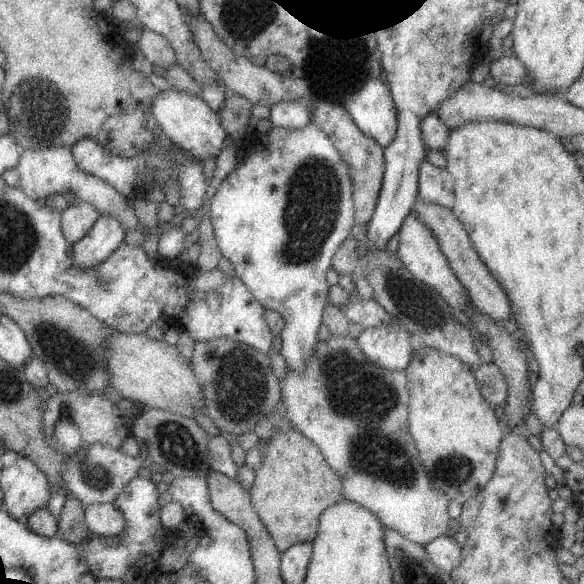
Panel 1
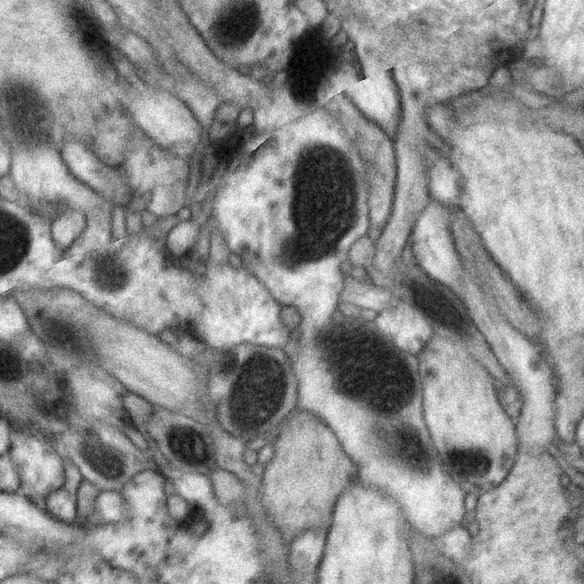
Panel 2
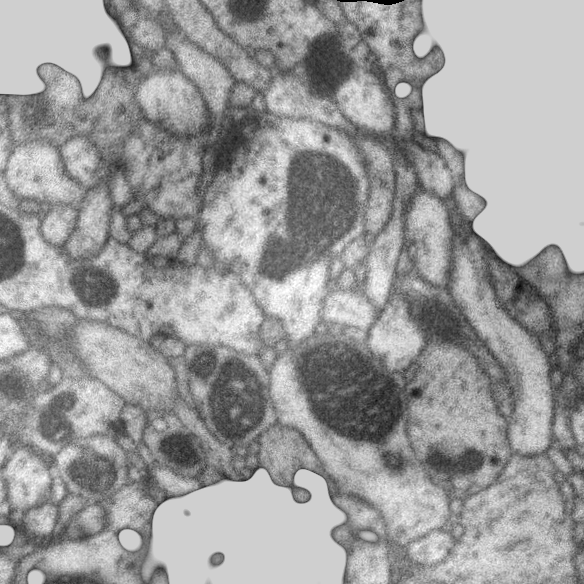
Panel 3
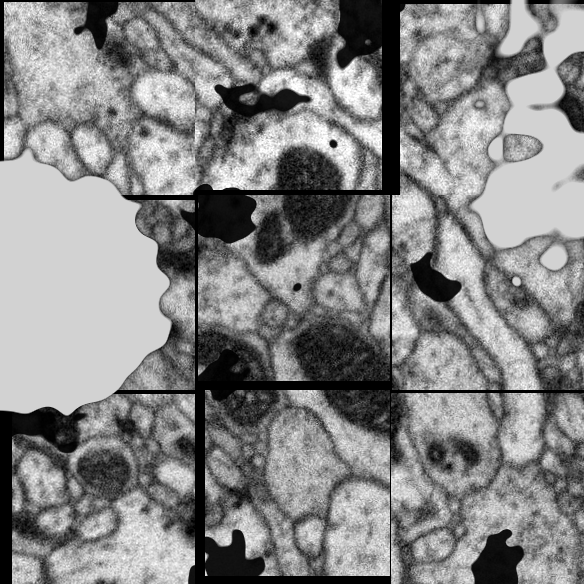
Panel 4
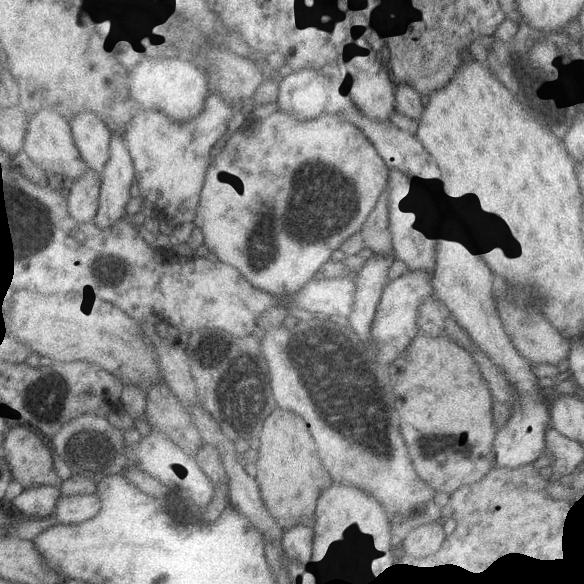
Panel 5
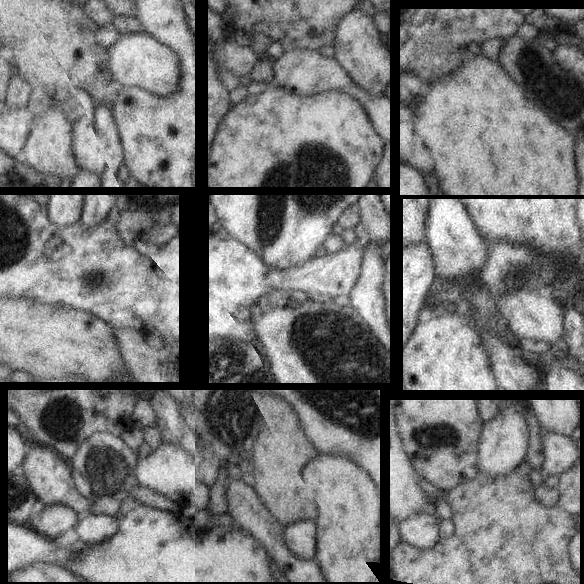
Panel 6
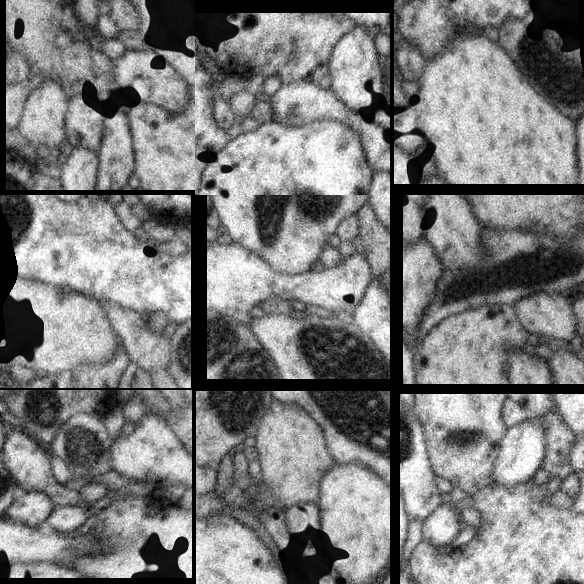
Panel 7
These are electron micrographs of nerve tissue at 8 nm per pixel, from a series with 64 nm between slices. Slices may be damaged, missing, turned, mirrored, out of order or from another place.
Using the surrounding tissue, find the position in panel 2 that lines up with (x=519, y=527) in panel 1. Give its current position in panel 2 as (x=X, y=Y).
(x=532, y=522)

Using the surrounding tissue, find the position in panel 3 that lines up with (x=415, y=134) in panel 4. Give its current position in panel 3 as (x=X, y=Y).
(x=409, y=132)

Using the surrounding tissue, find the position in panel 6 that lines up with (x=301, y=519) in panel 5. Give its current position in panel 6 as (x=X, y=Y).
(x=302, y=521)

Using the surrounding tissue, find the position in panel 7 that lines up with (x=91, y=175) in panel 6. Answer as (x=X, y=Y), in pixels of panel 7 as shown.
(x=88, y=156)

